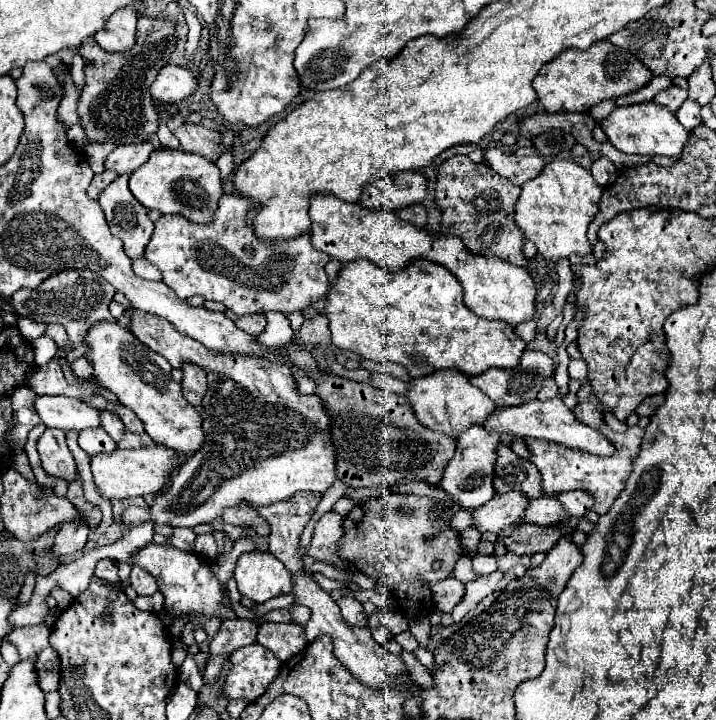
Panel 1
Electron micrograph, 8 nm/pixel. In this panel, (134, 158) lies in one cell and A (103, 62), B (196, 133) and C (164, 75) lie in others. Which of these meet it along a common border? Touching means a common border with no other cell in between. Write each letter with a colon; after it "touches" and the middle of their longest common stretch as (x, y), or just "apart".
A: touches (133, 144)
B: apart
C: apart

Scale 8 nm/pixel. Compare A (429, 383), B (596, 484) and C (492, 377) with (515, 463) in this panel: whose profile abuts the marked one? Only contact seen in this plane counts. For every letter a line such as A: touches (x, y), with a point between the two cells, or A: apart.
A: apart
B: touches (540, 473)
C: apart

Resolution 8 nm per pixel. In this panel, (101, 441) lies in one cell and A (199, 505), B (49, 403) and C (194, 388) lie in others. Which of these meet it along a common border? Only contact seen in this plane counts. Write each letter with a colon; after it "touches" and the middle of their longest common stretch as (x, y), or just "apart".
A: apart
B: touches (90, 427)
C: apart

